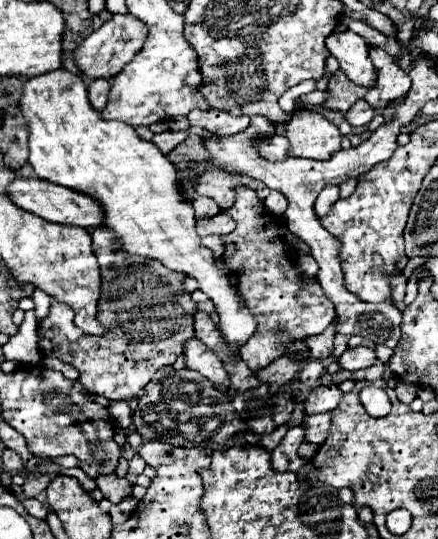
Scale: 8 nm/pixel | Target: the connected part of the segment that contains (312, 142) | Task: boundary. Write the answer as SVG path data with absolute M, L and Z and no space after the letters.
M299 105L287 121L285 135L291 141L291 157L311 157L311 159L329 159L335 151L341 149L339 129L327 121L317 111Z

